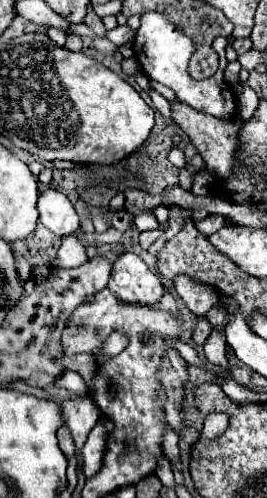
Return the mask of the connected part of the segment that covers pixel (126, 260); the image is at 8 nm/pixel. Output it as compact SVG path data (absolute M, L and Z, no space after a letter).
M132 252L122 254L114 262L108 288L124 304L154 306L164 294L160 278L148 270L140 256Z

